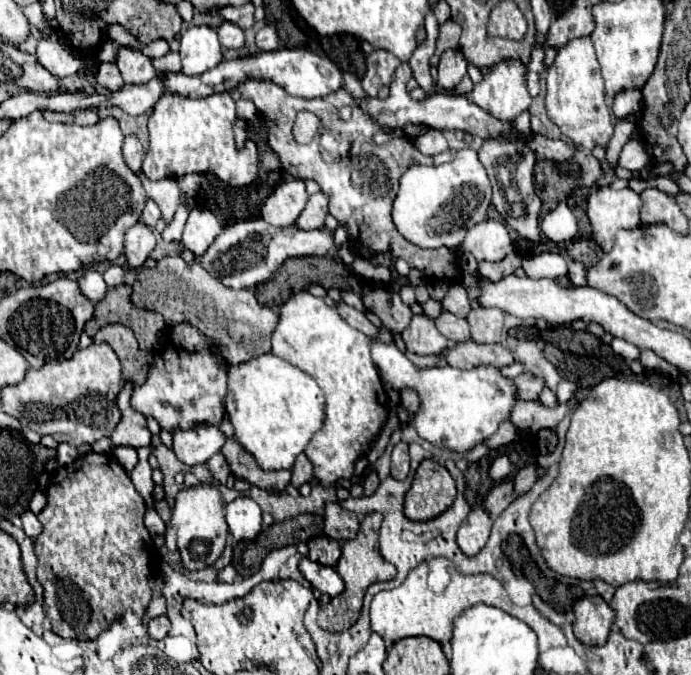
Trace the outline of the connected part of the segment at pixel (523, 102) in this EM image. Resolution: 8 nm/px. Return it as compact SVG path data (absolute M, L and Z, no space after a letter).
M503 60L495 64L493 70L475 84L469 98L491 116L513 122L531 104L531 96L525 88L523 64L519 60Z

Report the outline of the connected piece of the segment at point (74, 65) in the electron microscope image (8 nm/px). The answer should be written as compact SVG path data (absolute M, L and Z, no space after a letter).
M53 40L39 42L37 60L43 68L47 68L57 78L77 74L79 66L81 66L81 58L67 44L53 42Z

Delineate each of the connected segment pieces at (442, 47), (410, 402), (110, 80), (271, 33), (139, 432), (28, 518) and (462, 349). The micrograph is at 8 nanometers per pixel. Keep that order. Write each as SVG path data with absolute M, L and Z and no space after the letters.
M447 20L447 22L441 26L439 40L437 40L437 50L435 50L433 58L431 58L431 64L433 64L433 66L439 64L439 58L441 58L441 54L443 54L447 48L453 48L453 50L459 48L459 36L461 36L461 30L459 30L459 26L457 26L453 20Z
M403 388L401 390L401 404L411 412L411 414L415 414L417 410L419 410L419 394L415 392L415 390L411 390L411 388Z
M101 62L97 70L97 82L107 90L119 90L125 82L119 74L119 68L113 62Z
M267 24L257 32L257 48L261 52L271 52L271 50L279 48L279 34L277 34L275 26Z
M125 382L121 394L117 396L117 406L119 406L123 418L111 434L113 446L139 448L139 446L149 446L149 442L151 442L151 432L147 428L145 416L139 414L139 410L135 410L129 402L133 388L135 388L133 382Z
M27 510L27 512L21 516L21 522L23 522L25 534L27 534L31 540L35 540L35 538L41 534L41 530L43 530L41 522L37 520L37 516L35 516L31 510Z
M467 340L455 344L447 352L447 364L461 370L469 370L475 366L489 366L489 364L501 368L509 366L511 362L515 362L513 354L501 344L477 344L473 340Z

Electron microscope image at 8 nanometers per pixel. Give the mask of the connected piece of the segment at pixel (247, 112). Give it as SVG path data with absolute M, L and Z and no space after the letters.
M241 98L235 104L237 104L237 116L243 118L243 120L251 120L257 114L257 108L255 108L255 104L251 100L243 100Z

